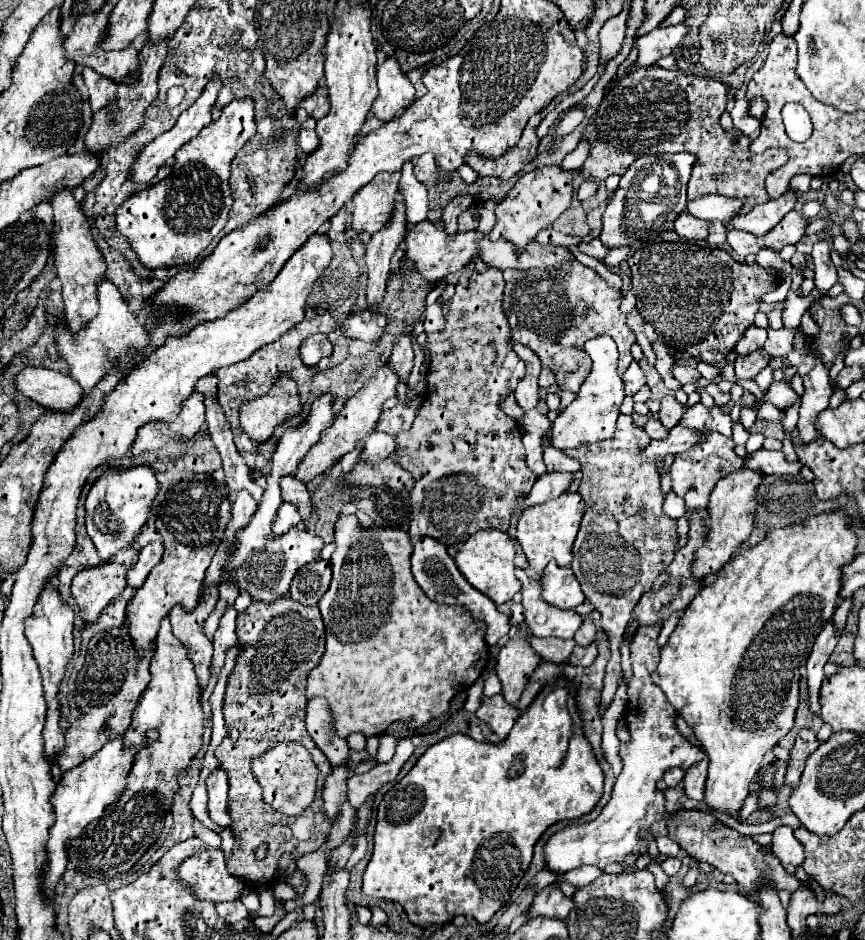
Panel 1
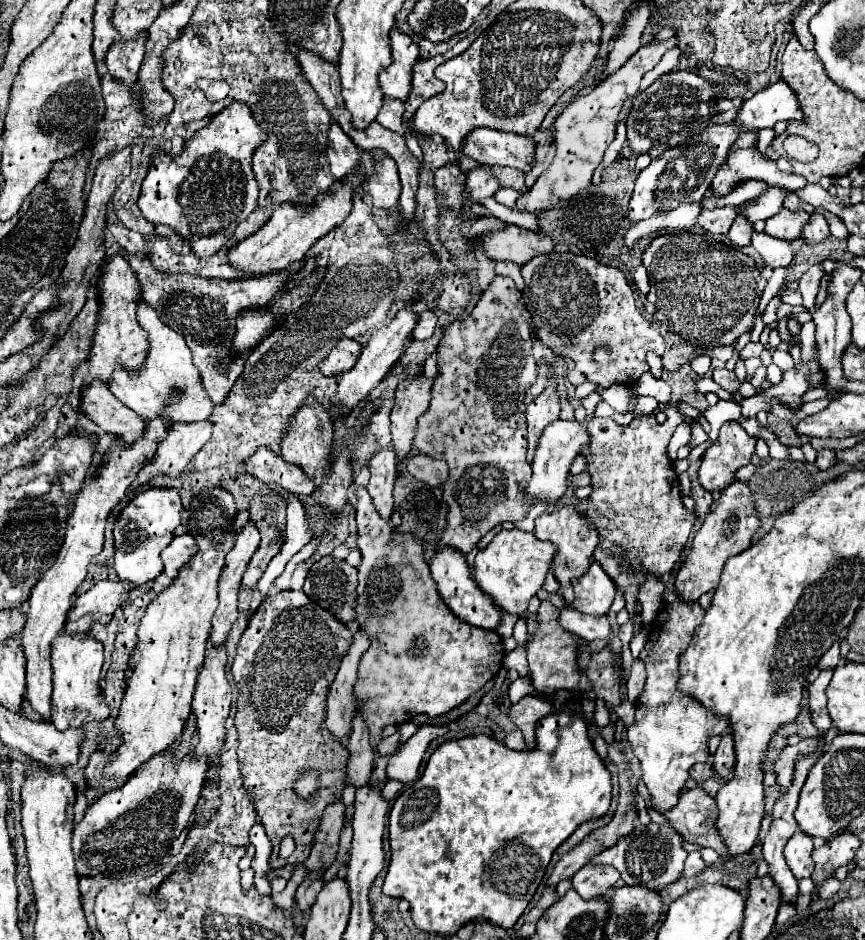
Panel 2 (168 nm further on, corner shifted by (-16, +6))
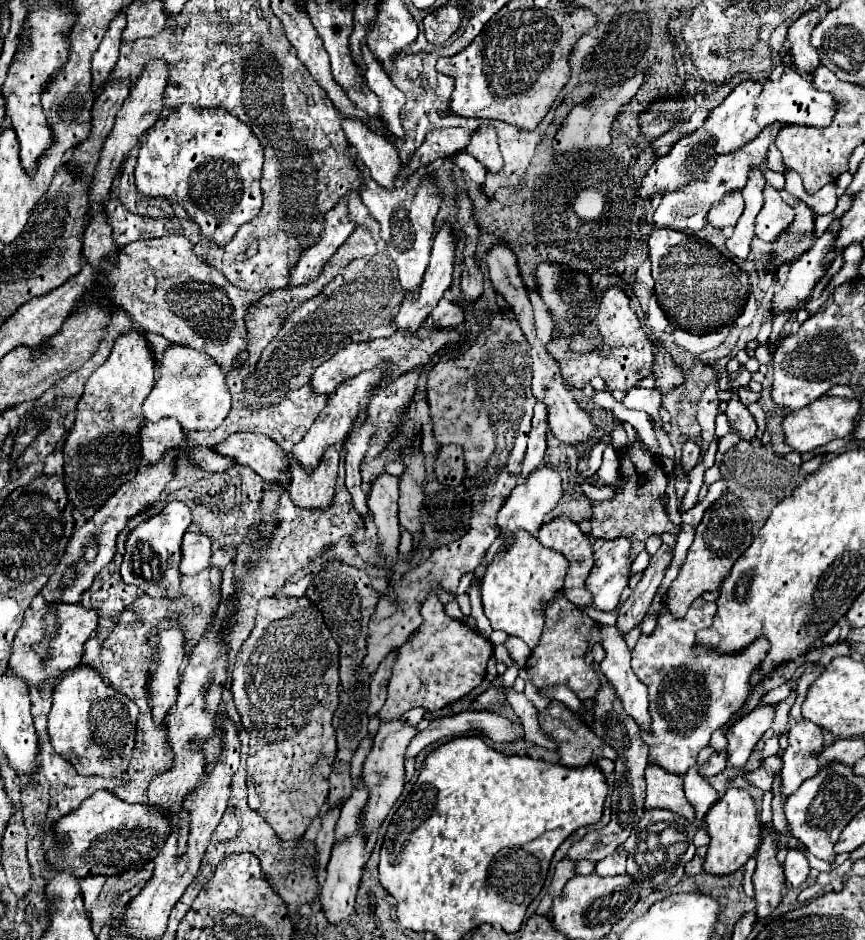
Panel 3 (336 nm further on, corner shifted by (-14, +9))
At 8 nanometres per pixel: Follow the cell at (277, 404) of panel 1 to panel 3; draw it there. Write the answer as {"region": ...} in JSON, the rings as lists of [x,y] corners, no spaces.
{"region":[[[330,448],[330,462],[324,458],[312,474],[306,474],[298,464],[290,466],[292,482],[288,494],[300,510],[326,510],[334,500],[334,486],[338,476],[338,450]]]}

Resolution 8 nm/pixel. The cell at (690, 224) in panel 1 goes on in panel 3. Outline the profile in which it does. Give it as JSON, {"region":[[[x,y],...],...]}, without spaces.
{"region":[[[730,192],[726,200],[714,204],[708,212],[708,224],[714,228],[728,228],[738,222],[738,218],[744,212],[744,198],[742,192]]]}

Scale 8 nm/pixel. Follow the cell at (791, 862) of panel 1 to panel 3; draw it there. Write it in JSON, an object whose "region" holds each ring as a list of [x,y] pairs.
{"region":[[[790,850],[786,856],[786,862],[784,862],[784,876],[786,876],[784,884],[786,884],[786,888],[792,890],[792,888],[802,886],[808,878],[808,872],[810,872],[810,866],[808,866],[804,852],[802,850]]]}

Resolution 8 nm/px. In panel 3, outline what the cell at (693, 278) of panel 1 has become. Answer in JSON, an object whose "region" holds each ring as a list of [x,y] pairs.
{"region":[[[654,230],[648,240],[656,296],[672,324],[692,334],[718,332],[740,314],[748,298],[748,276],[698,236],[674,230]]]}

